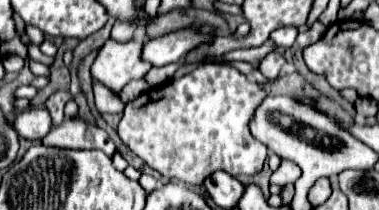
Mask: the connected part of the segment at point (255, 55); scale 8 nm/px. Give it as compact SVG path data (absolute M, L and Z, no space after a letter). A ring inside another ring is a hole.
M266 42L260 48L250 48L250 50L232 50L224 56L224 60L244 60L244 62L260 62L268 52L272 52L276 46L274 42Z

